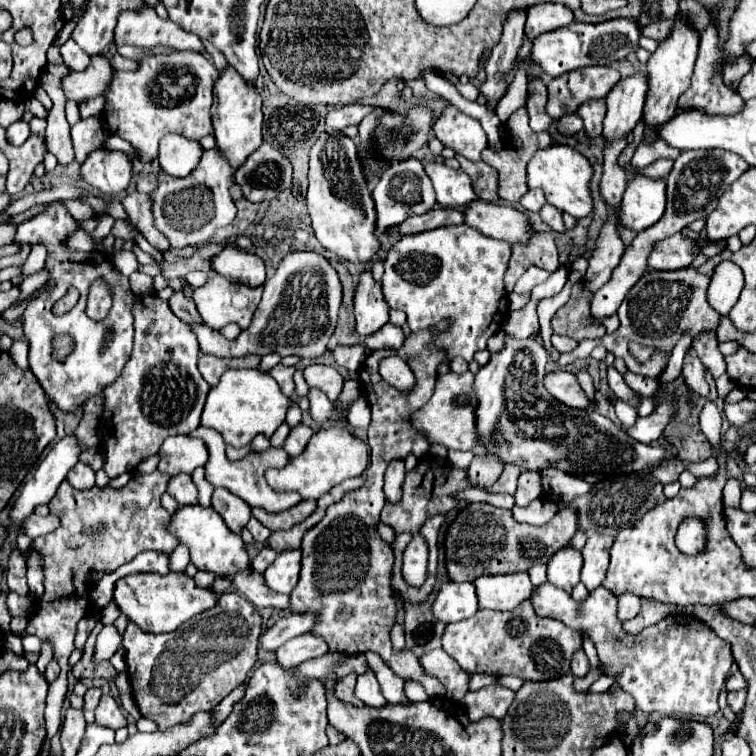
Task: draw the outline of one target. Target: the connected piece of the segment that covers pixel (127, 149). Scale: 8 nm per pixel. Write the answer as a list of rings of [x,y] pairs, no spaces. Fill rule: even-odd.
[[[109,136],[109,140],[105,142],[105,148],[113,148],[113,150],[121,150],[125,152],[127,156],[137,156],[137,150],[131,150],[133,146],[129,146],[123,138],[117,138],[117,136]]]

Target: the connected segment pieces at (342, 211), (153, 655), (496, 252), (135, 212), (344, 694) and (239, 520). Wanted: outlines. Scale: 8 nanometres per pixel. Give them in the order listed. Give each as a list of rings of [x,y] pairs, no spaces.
[[[323,132],[311,148],[309,160],[309,190],[307,206],[313,220],[317,240],[325,250],[333,252],[345,262],[367,264],[381,250],[381,242],[375,234],[377,212],[365,170],[361,168],[359,150],[353,140],[343,134]]]
[[[235,592],[221,594],[217,606],[193,616],[183,628],[167,634],[147,634],[141,632],[135,624],[129,622],[123,634],[123,646],[127,648],[127,674],[133,688],[133,698],[139,706],[139,712],[157,722],[159,730],[169,730],[177,724],[189,722],[197,712],[209,712],[219,704],[227,694],[231,694],[239,684],[243,684],[253,670],[257,660],[261,636],[261,616],[255,606]]]
[[[465,224],[403,236],[385,258],[383,294],[391,308],[407,314],[411,332],[431,330],[447,320],[449,326],[441,332],[441,350],[447,352],[447,364],[457,356],[471,362],[475,352],[487,348],[487,340],[501,330],[509,314],[503,284],[509,258],[509,242],[485,238]]]
[[[131,192],[127,194],[123,200],[121,200],[129,220],[137,226],[137,230],[147,238],[147,242],[165,252],[169,250],[169,242],[167,238],[153,226],[153,216],[151,216],[151,200],[147,194],[141,194],[141,192]]]
[[[353,674],[349,676],[349,678],[343,678],[341,682],[339,682],[339,686],[337,686],[337,696],[341,698],[345,703],[353,704],[353,706],[364,706],[362,701],[358,698],[355,698],[355,682],[357,682],[357,678],[353,678]]]
[[[215,490],[211,506],[219,512],[219,516],[225,520],[229,530],[237,534],[241,534],[241,530],[251,518],[251,508],[229,490]]]

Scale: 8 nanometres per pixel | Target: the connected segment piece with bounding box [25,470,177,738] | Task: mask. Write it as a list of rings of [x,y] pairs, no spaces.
[[[157,470],[151,474],[133,476],[129,484],[119,490],[111,488],[99,490],[93,486],[91,490],[81,492],[63,482],[55,498],[47,504],[51,514],[59,516],[61,524],[57,530],[35,538],[31,548],[25,552],[25,558],[29,558],[35,552],[41,554],[45,572],[45,594],[39,602],[35,616],[29,620],[27,632],[39,638],[47,638],[53,644],[55,660],[61,666],[59,677],[49,684],[45,700],[44,719],[47,738],[53,738],[61,728],[61,710],[67,698],[65,696],[67,674],[71,670],[67,660],[73,650],[77,622],[87,614],[89,608],[89,592],[87,592],[89,570],[111,572],[131,562],[139,552],[157,550],[169,556],[177,546],[177,538],[165,532],[169,512],[159,502],[161,494],[167,488],[167,482],[169,476]]]

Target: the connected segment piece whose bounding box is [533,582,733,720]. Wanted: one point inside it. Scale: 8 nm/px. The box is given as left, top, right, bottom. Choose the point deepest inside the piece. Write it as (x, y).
(677, 668)

